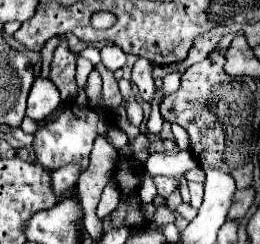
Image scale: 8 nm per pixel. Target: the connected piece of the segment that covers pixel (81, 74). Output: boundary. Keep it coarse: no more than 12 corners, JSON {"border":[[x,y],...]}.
{"border":[[78,55],[76,81],[84,89],[88,73],[94,69],[88,59]]}

